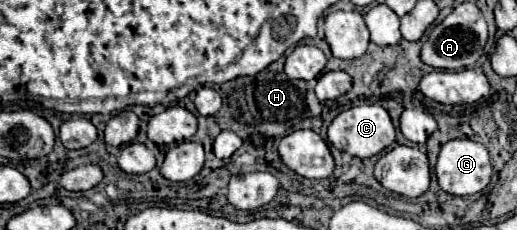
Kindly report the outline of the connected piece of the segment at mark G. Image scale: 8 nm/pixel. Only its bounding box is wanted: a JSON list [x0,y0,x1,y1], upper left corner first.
[435,140,493,196]

